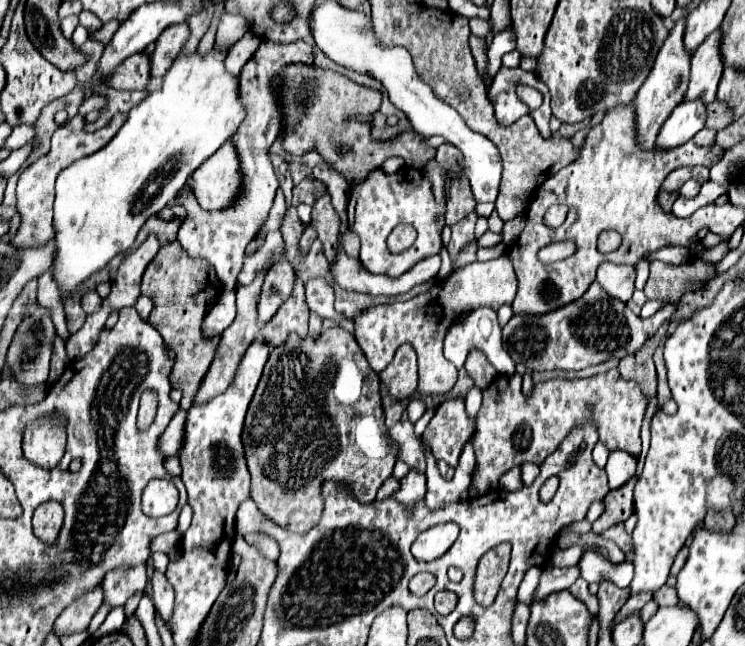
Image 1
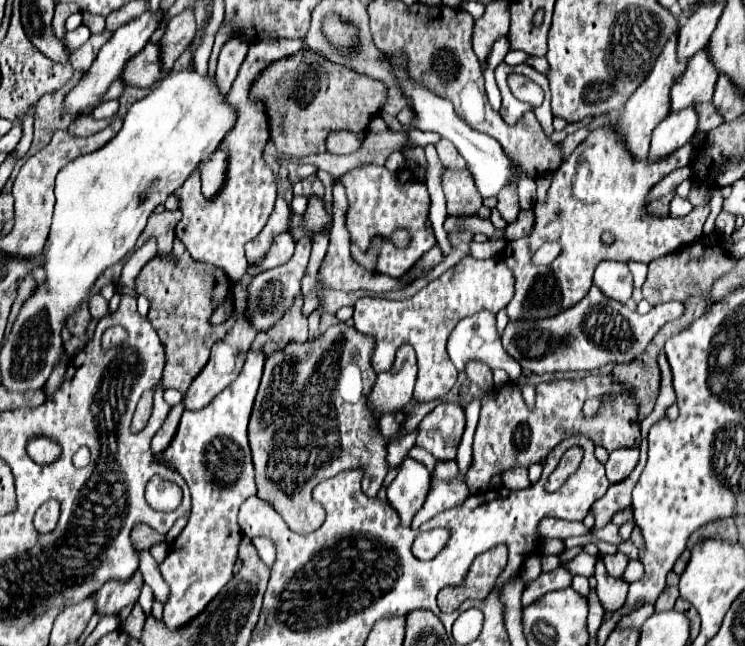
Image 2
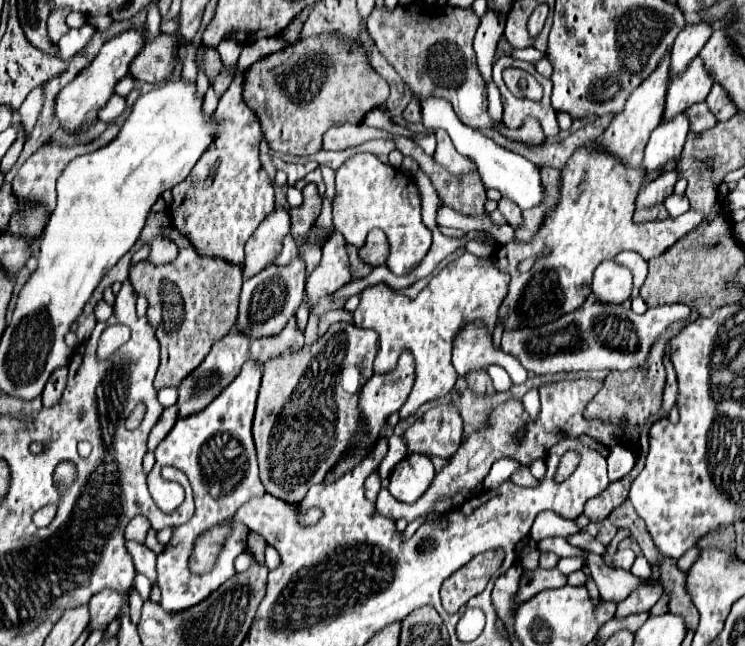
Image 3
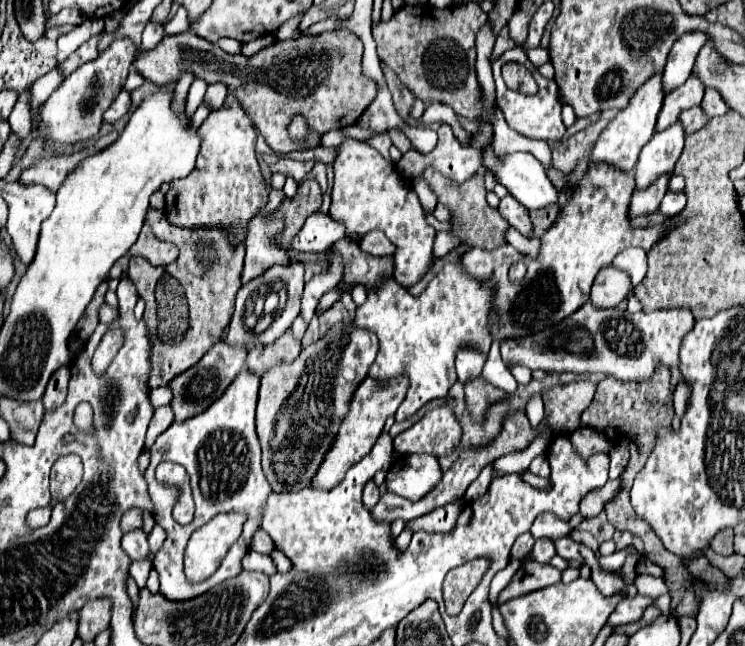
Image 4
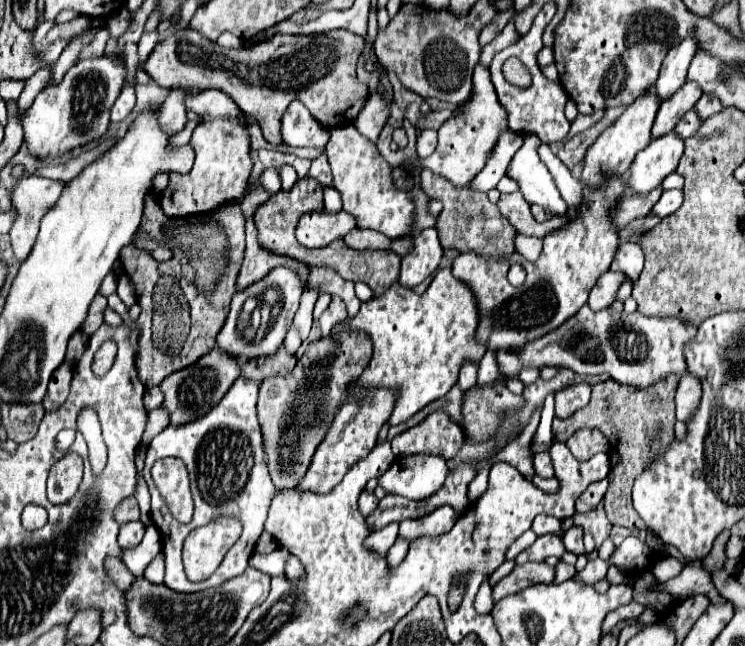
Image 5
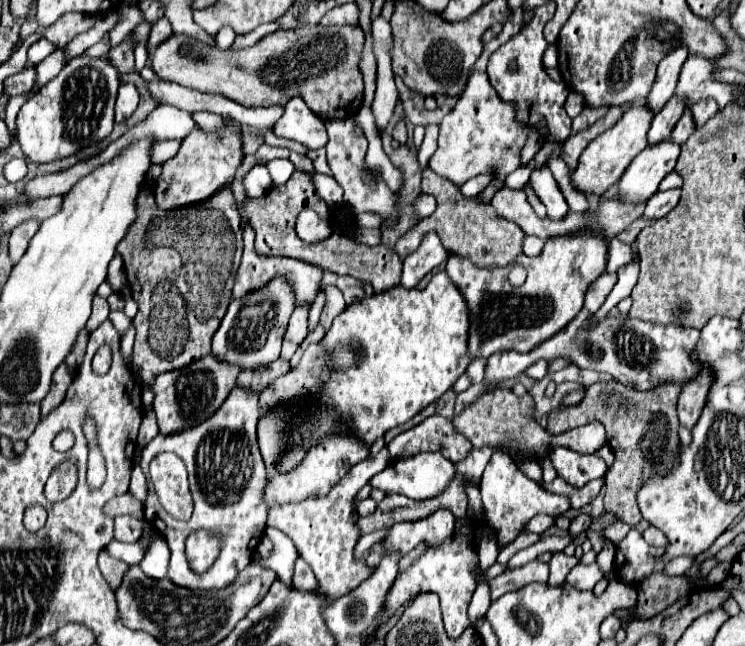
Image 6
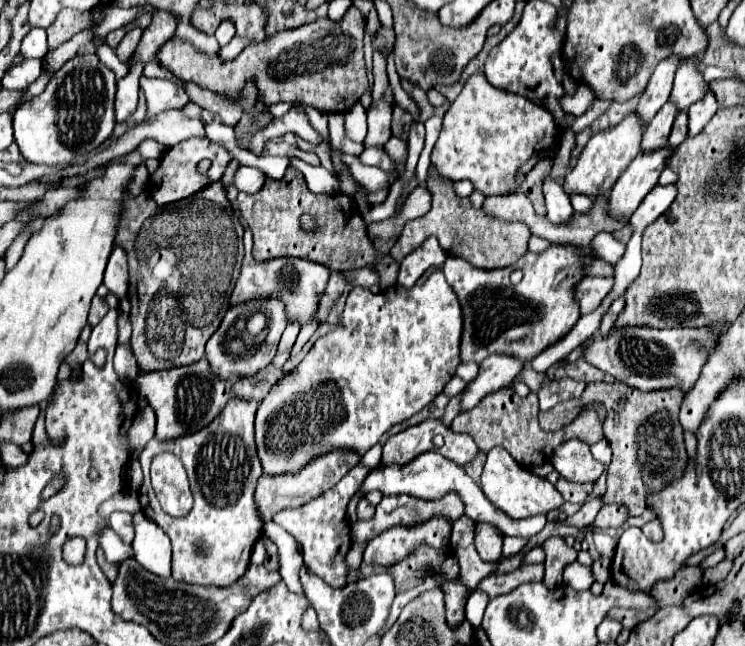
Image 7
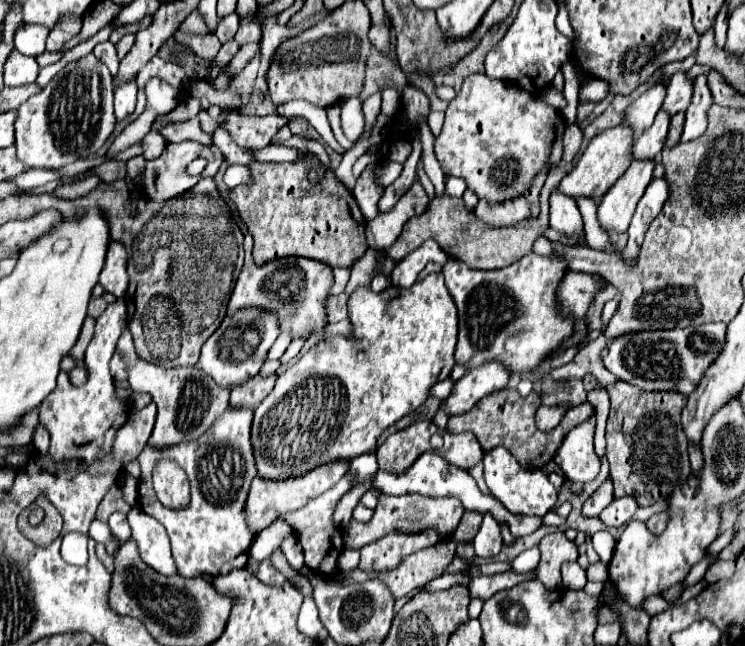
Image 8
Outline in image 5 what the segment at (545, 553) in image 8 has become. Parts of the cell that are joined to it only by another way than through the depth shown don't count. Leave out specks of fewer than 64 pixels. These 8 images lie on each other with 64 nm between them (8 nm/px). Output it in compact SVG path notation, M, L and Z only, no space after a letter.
M560 560L558 564L556 564L556 576L554 576L554 584L560 584L560 582L564 582L564 580L570 580L572 576L574 576L574 572L576 572L576 568L572 566L572 564L566 564L564 560Z

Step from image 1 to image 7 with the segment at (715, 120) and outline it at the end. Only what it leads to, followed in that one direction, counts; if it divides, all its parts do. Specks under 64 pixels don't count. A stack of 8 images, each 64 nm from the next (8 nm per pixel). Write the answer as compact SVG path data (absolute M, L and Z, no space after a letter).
M682 110L682 112L678 112L678 116L676 116L676 120L674 120L668 146L670 146L670 148L676 148L680 142L684 142L684 140L686 140L686 132L688 132L688 114Z

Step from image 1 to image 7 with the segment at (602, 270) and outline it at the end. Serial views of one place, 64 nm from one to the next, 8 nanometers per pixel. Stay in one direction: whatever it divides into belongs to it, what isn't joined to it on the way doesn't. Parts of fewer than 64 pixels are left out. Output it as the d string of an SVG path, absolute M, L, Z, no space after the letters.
M584 276L574 288L574 298L580 304L580 314L590 314L592 310L596 310L604 296L612 290L612 286L614 286L612 278Z

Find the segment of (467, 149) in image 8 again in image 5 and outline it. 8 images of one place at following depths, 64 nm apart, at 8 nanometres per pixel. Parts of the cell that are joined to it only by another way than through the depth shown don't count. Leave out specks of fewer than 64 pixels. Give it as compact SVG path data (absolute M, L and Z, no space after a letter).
M478 64L472 76L472 94L470 98L458 108L458 114L450 116L438 128L438 148L432 156L420 160L422 168L430 168L434 174L444 176L456 186L466 186L488 162L494 152L494 146L500 134L508 128L508 112L498 102L496 90L492 88L492 80L488 76L488 68Z

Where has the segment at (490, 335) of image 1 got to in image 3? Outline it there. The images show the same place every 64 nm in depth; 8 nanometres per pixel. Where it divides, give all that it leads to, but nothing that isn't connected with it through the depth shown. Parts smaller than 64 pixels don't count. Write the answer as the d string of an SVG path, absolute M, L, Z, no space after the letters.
M472 324L472 328L464 328L464 332L456 336L452 360L458 376L468 376L472 370L484 370L490 364L500 364L506 368L514 384L522 384L528 378L528 372L514 356L492 348L492 336L484 332L480 324Z

